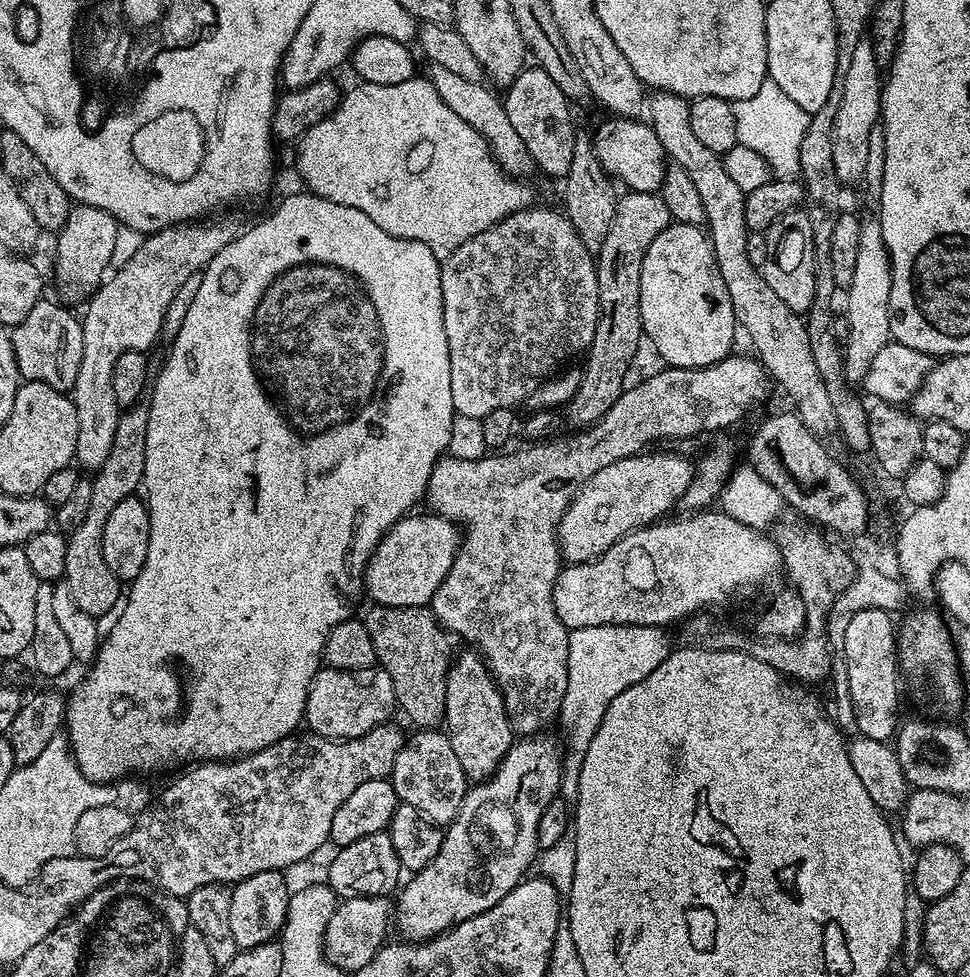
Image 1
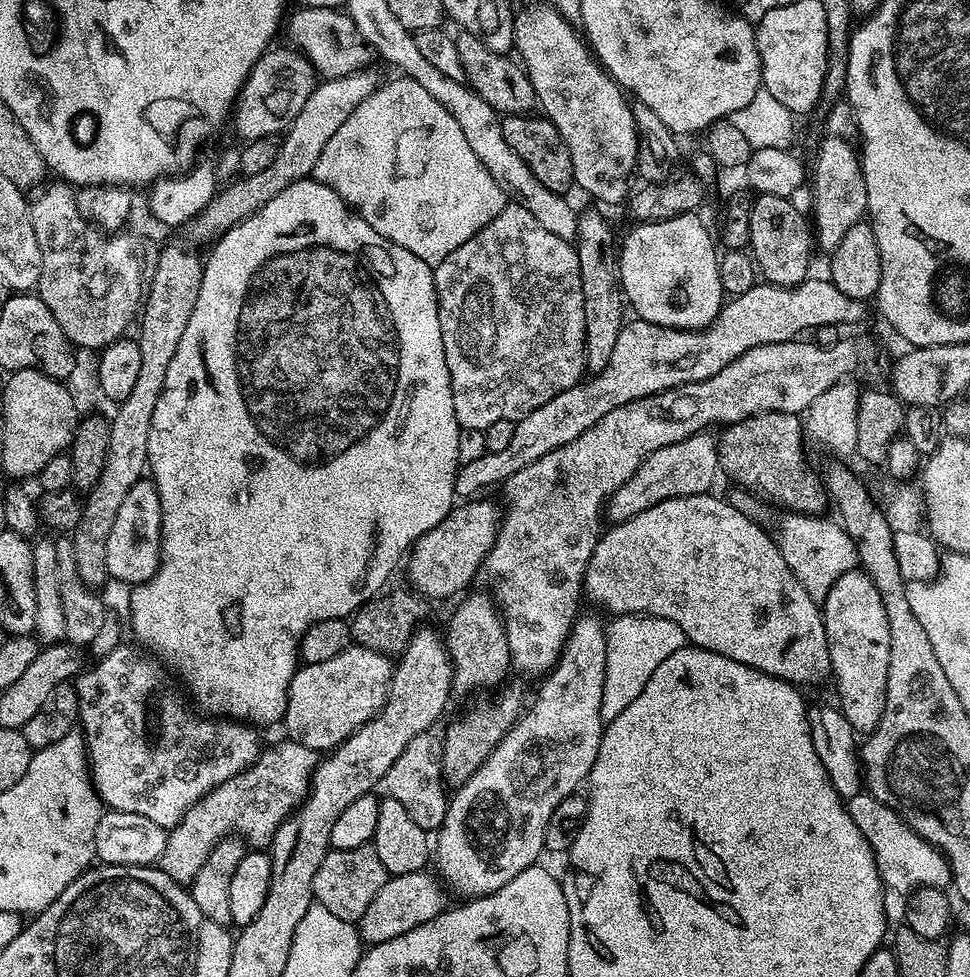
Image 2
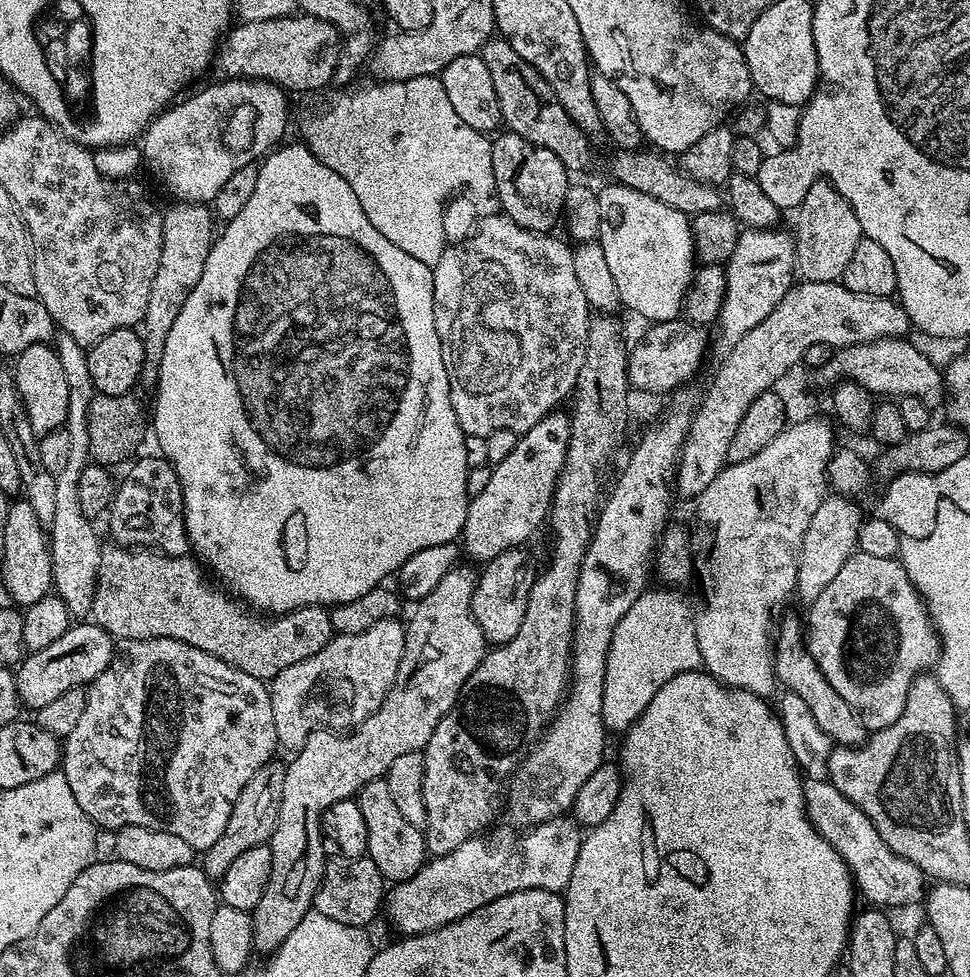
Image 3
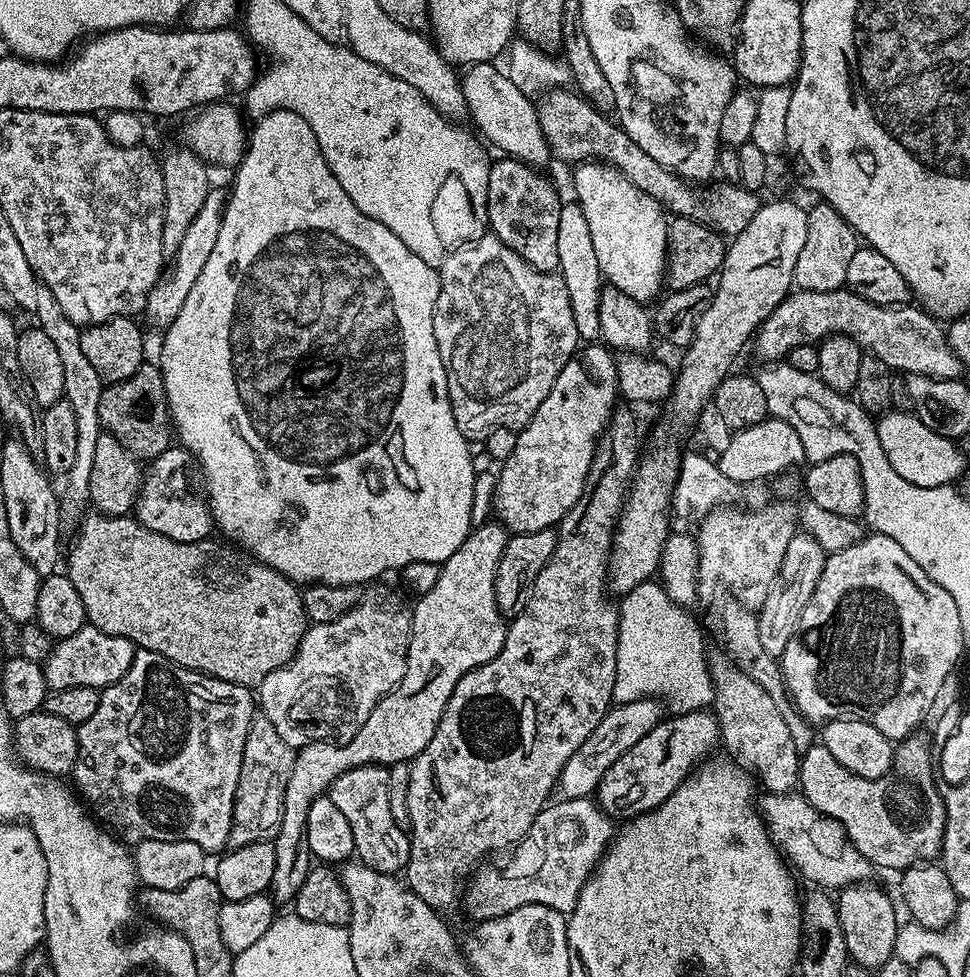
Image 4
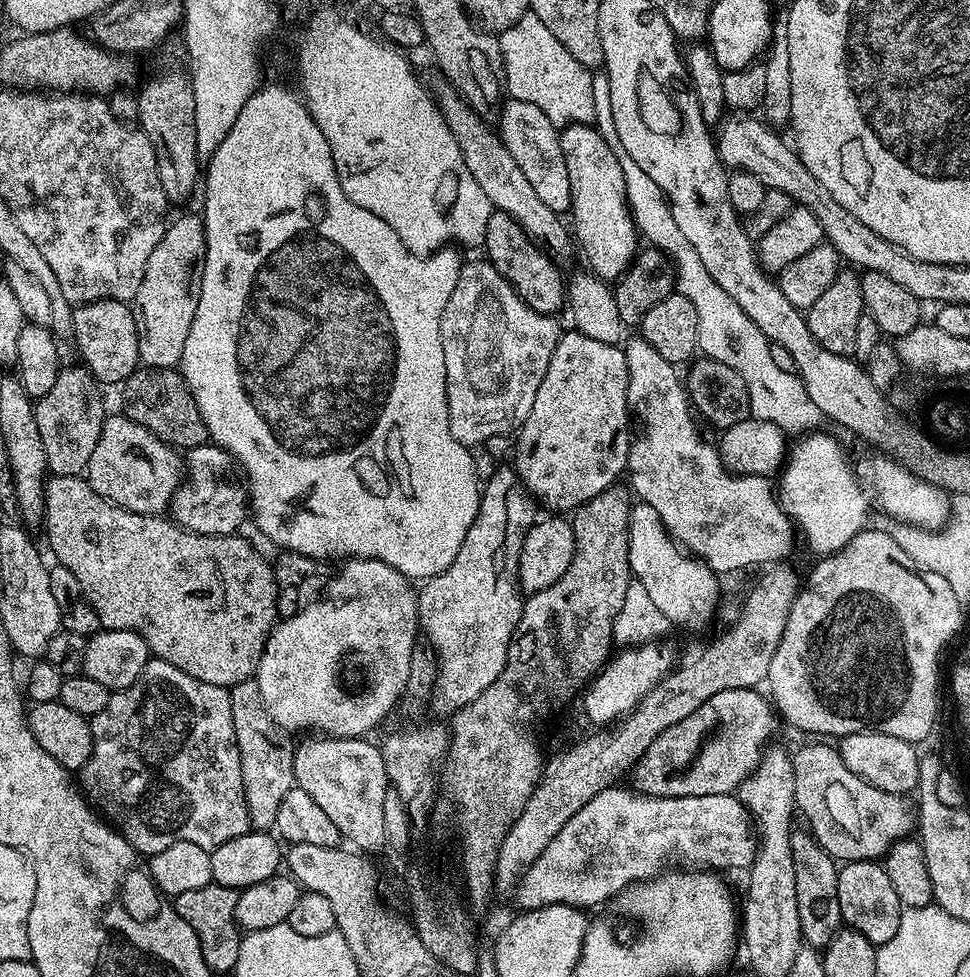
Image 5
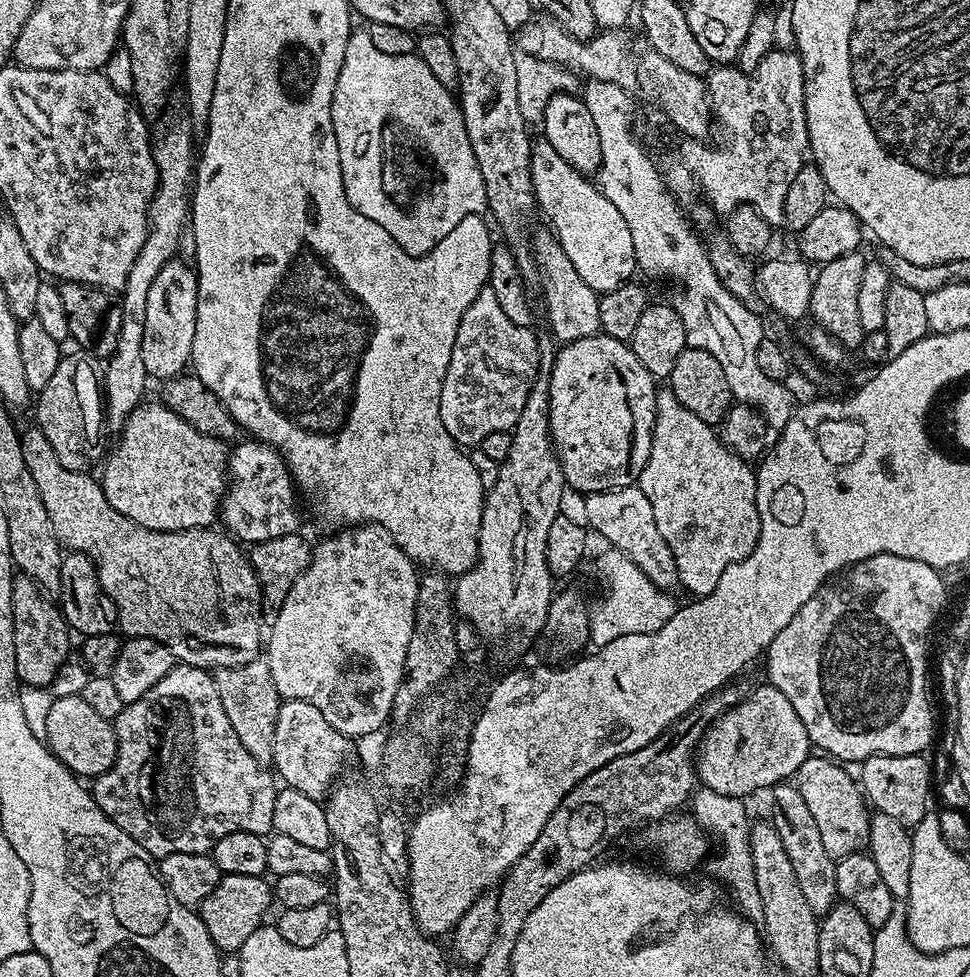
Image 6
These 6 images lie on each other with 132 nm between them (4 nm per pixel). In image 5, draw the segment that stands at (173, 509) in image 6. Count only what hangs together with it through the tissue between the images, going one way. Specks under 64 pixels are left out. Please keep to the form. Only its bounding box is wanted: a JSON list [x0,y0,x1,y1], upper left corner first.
[86,414,185,516]

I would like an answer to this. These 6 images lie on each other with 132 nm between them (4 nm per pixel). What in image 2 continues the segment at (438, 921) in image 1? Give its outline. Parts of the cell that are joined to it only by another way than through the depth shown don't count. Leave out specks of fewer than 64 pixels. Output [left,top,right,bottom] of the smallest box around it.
[434,615,606,898]

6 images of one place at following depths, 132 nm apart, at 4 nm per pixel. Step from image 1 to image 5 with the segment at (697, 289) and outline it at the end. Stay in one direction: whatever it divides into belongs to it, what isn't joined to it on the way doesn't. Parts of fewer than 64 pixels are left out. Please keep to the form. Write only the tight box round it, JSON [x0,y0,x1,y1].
[559,123,638,282]

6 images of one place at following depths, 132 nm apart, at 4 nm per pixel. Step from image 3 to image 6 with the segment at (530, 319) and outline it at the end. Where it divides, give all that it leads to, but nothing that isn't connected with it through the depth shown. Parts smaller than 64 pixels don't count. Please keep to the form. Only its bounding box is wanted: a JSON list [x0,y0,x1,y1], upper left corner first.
[442,287,542,446]

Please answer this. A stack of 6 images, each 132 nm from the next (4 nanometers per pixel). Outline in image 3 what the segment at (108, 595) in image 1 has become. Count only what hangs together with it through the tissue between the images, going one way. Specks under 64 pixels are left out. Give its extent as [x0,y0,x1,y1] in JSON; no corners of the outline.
[142,202,214,385]

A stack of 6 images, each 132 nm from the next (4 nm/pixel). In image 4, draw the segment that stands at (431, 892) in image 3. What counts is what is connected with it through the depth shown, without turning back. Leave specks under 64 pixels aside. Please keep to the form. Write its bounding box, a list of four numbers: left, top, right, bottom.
[462,796,614,922]

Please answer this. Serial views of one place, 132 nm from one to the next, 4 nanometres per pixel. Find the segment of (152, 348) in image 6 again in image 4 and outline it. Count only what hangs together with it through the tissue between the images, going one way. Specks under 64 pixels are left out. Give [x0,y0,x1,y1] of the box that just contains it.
[144,186,228,330]

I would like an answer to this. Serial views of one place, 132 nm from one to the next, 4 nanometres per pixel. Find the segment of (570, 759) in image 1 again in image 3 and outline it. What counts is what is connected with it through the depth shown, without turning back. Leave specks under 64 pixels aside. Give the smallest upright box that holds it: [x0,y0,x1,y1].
[600,586,701,733]

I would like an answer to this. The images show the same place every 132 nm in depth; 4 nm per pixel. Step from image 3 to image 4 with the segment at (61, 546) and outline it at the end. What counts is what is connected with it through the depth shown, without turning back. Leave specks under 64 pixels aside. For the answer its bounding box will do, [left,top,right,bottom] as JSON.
[34,284,106,517]

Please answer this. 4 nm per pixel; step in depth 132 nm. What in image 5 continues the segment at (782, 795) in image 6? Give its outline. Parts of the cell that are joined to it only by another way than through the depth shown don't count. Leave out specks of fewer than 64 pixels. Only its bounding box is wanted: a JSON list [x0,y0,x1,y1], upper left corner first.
[790,831,842,950]

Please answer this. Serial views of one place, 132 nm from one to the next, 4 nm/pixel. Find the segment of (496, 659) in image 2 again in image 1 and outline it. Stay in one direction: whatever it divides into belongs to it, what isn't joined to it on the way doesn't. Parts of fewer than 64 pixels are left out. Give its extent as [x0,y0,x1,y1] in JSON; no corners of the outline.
[444,650,514,782]

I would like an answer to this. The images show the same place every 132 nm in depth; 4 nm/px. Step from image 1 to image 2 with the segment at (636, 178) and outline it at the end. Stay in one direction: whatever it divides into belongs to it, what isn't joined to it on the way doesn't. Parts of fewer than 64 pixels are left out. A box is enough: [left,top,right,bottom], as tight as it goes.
[514,2,638,205]

